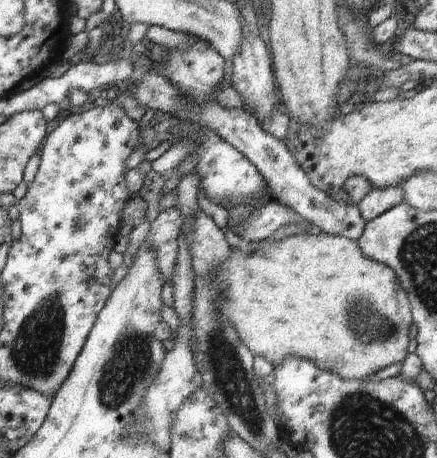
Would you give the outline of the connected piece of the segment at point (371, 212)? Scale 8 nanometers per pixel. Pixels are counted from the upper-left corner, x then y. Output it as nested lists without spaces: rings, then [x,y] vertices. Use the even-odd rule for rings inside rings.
[[[398,187],[387,189],[372,189],[358,204],[362,218],[366,222],[374,220],[377,216],[404,203],[403,190]]]

